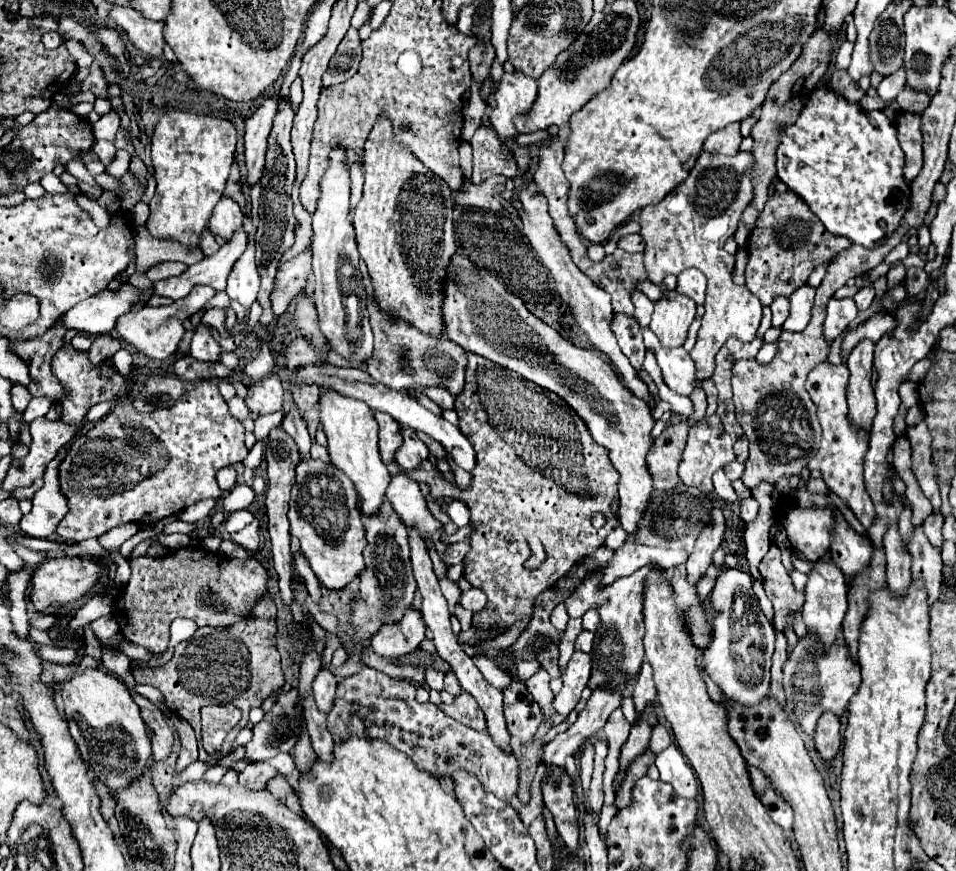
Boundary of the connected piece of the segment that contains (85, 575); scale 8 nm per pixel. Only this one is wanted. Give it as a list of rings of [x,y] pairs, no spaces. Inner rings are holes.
[[[60,557],[60,559],[46,559],[42,561],[32,577],[30,577],[30,601],[34,603],[36,611],[44,611],[46,607],[60,603],[72,603],[78,601],[82,595],[90,593],[100,577],[102,565],[94,561],[92,557]]]

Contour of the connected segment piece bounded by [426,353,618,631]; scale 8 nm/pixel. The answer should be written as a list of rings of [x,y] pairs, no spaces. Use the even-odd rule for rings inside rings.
[[[468,353],[466,385],[454,401],[458,413],[458,427],[464,437],[476,449],[476,467],[470,471],[472,481],[468,489],[460,489],[456,483],[442,479],[438,471],[432,471],[426,483],[434,499],[456,499],[470,509],[470,527],[474,533],[468,537],[470,551],[464,557],[464,579],[486,593],[486,605],[474,613],[474,627],[496,629],[500,625],[506,631],[514,621],[530,621],[534,599],[540,591],[546,591],[558,583],[574,565],[604,545],[606,535],[616,527],[616,519],[610,511],[610,503],[618,493],[618,473],[610,465],[608,453],[602,445],[594,443],[580,417],[562,401],[556,393],[546,391],[534,383],[528,383],[518,373],[510,373],[476,353]],[[600,511],[606,519],[602,529],[590,525],[592,513]],[[526,535],[536,535],[544,545],[546,559],[540,567],[526,571],[524,563],[530,555]]]

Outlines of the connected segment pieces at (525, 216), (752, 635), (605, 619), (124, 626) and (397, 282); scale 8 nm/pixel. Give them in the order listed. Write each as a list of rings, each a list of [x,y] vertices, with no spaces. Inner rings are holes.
[[[534,181],[522,185],[520,189],[516,189],[518,193],[518,199],[522,203],[522,209],[518,211],[522,223],[524,223],[524,235],[528,237],[532,249],[536,251],[536,255],[540,257],[540,261],[544,263],[544,267],[550,269],[554,281],[556,281],[556,291],[558,295],[570,305],[572,309],[572,315],[574,319],[580,323],[582,331],[588,335],[588,339],[596,345],[598,351],[602,351],[614,365],[616,369],[620,371],[626,387],[640,399],[648,401],[650,405],[654,405],[654,397],[648,393],[648,385],[642,383],[636,375],[636,371],[632,369],[630,361],[626,361],[626,355],[618,349],[618,343],[616,343],[616,337],[610,329],[610,319],[612,319],[612,305],[610,305],[610,295],[602,289],[598,289],[594,285],[594,281],[590,281],[590,277],[586,277],[572,261],[570,257],[570,251],[566,247],[566,243],[560,239],[554,223],[552,223],[552,217],[548,215],[548,205],[546,205],[546,199],[542,197],[542,193],[538,193],[538,187]]]
[[[726,569],[718,577],[710,595],[714,611],[714,639],[704,651],[706,671],[726,697],[742,705],[758,705],[770,687],[770,665],[774,653],[774,627],[762,613],[752,591],[752,575],[740,569]]]
[[[646,565],[642,569],[638,569],[634,575],[630,577],[622,577],[618,581],[614,581],[610,587],[598,589],[598,585],[586,581],[584,585],[580,583],[572,595],[564,601],[566,603],[566,611],[570,617],[582,617],[582,603],[596,603],[598,607],[598,615],[600,615],[600,625],[596,629],[596,637],[594,637],[594,647],[592,647],[592,677],[588,681],[588,687],[594,689],[602,683],[608,685],[616,685],[622,683],[626,677],[634,679],[640,671],[642,659],[644,659],[644,647],[642,647],[642,629],[644,629],[644,621],[642,621],[642,585],[646,583],[646,577],[650,573],[650,569],[658,569],[658,565]]]
[[[204,547],[174,549],[164,557],[130,559],[130,581],[116,599],[114,619],[124,639],[144,647],[152,655],[168,649],[170,623],[176,617],[188,617],[198,627],[228,627],[248,617],[256,601],[268,591],[268,573],[254,557],[240,561],[218,557]]]
[[[382,113],[374,123],[368,141],[364,143],[364,195],[354,209],[356,243],[372,277],[376,303],[386,313],[408,321],[430,335],[442,335],[442,283],[450,257],[456,253],[454,243],[454,197],[450,187],[430,169],[426,169],[404,143],[398,143],[392,133],[392,121]]]

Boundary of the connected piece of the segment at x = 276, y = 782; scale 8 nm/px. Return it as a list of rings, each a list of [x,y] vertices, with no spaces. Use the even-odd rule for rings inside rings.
[[[276,775],[274,779],[270,779],[268,787],[266,787],[274,797],[278,797],[280,801],[286,801],[286,793],[290,791],[290,785],[288,781],[282,777],[282,775]]]

